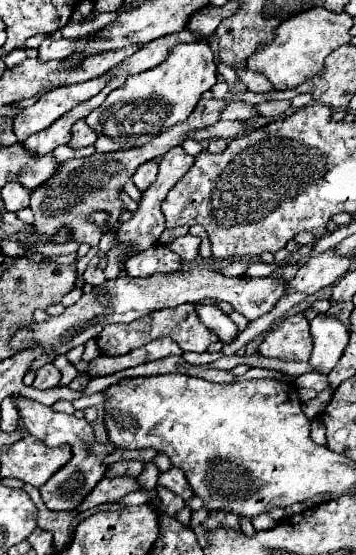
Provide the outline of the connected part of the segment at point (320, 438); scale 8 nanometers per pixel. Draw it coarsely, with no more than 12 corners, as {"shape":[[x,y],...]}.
{"shape":[[321,419],[311,420],[311,437],[326,446],[326,428]]}

